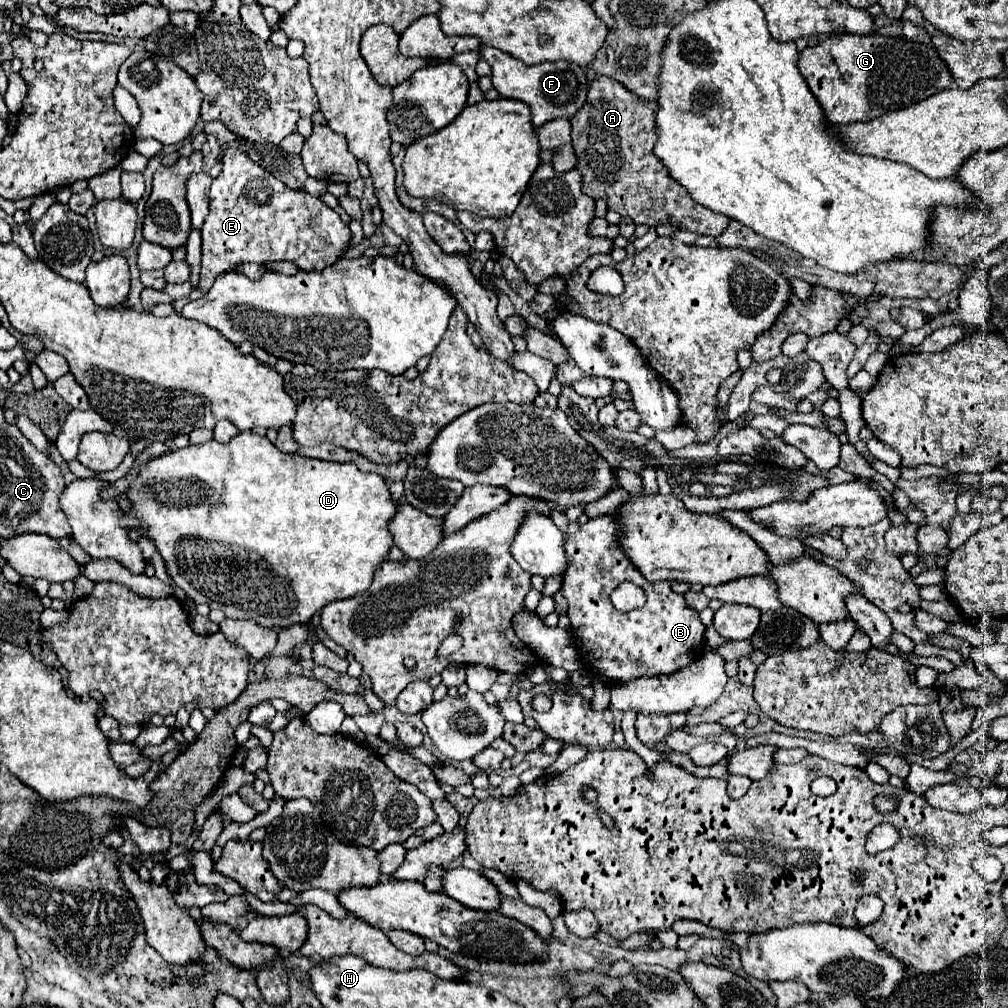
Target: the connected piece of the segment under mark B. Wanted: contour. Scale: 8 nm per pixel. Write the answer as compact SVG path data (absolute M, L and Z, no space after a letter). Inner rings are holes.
M601 515L601 517L589 519L587 523L581 525L581 529L577 533L569 535L565 541L565 551L571 557L571 565L569 565L567 573L563 575L563 593L569 603L567 615L571 619L575 645L577 645L587 669L591 669L591 665L593 665L605 677L627 683L627 681L639 679L643 675L673 673L673 671L685 667L687 663L691 663L695 657L699 657L703 653L705 625L701 623L699 613L695 609L687 607L685 597L671 589L669 581L647 581L645 579L635 569L631 559L625 555L621 541L623 541L623 533L621 533L617 515ZM623 581L631 581L647 593L647 603L641 609L621 613L613 607L609 595Z

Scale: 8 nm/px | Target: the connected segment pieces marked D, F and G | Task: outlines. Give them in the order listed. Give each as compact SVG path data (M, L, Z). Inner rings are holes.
M253 431L237 433L229 443L217 443L207 441L203 445L189 445L185 449L171 451L167 455L161 455L153 461L149 461L131 489L127 489L129 499L133 501L133 517L125 515L123 527L139 527L141 535L149 535L155 539L155 547L161 553L161 557L167 563L169 575L177 587L181 587L189 599L195 603L207 603L211 609L221 609L225 617L229 619L253 619L263 627L291 627L295 623L307 623L315 613L319 613L325 605L357 597L363 591L369 589L375 569L387 559L393 541L391 533L387 529L387 521L397 511L397 501L389 493L387 481L379 477L377 473L363 473L357 469L353 461L349 463L331 463L321 459L309 459L299 453L283 453L279 451L265 435L257 435Z
M481 45L481 57L491 65L491 79L493 87L499 91L501 97L511 97L527 103L533 111L533 125L543 125L557 117L573 117L587 97L587 77L579 65L569 61L555 61L555 63L539 63L539 65L525 65L523 61L503 53L495 47Z
M841 33L815 47L807 47L799 55L799 71L823 107L827 121L833 125L875 119L915 105L953 85L951 71L943 65L943 59L939 59L933 45L883 37L877 33Z

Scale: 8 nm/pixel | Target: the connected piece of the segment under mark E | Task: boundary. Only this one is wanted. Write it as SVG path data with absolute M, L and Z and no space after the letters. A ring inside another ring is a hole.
M225 149L223 171L213 179L209 199L211 211L201 229L201 293L211 289L215 277L241 263L291 261L303 271L321 271L333 265L351 241L349 227L331 207L305 191L289 189L239 149Z

